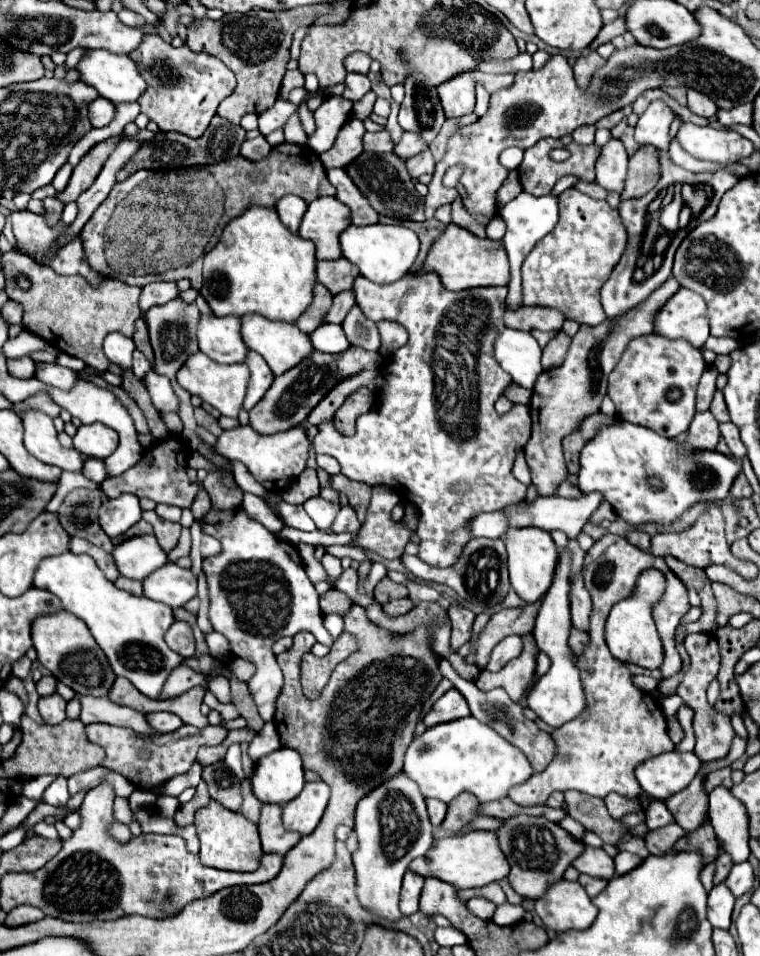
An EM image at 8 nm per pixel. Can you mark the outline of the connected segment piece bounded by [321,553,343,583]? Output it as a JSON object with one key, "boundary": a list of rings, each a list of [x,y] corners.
{"boundary":[[[323,555],[323,559],[321,559],[321,563],[323,563],[323,567],[325,567],[325,571],[329,573],[329,577],[331,577],[331,583],[341,575],[341,561],[337,559],[337,557],[333,557],[333,555]]]}

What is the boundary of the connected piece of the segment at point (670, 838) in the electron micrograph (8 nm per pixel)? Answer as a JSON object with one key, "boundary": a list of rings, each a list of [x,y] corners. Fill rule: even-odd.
{"boundary":[[[673,823],[673,825],[665,825],[663,829],[655,829],[655,831],[649,831],[645,835],[645,845],[649,849],[649,853],[653,855],[661,855],[661,853],[669,853],[673,849],[673,845],[677,843],[679,837],[683,837],[683,829]]]}

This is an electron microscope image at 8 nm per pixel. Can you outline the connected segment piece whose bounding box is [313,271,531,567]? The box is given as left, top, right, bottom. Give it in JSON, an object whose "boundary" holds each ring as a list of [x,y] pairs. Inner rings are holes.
{"boundary":[[[429,271],[429,273],[407,273],[407,277],[403,277],[401,281],[395,283],[395,287],[383,287],[377,283],[367,281],[365,277],[357,275],[355,285],[353,285],[355,297],[357,297],[357,305],[361,307],[363,315],[371,321],[397,321],[401,323],[407,331],[409,331],[409,341],[397,349],[391,359],[381,365],[381,375],[383,375],[383,385],[379,389],[377,395],[377,403],[363,415],[357,417],[357,429],[355,435],[343,435],[335,429],[333,421],[323,421],[317,427],[317,435],[313,439],[313,449],[315,453],[327,453],[331,457],[335,457],[341,465],[341,473],[349,479],[367,483],[367,485],[387,485],[389,489],[395,489],[395,493],[399,493],[399,497],[407,497],[419,511],[419,527],[417,527],[417,535],[421,539],[419,543],[419,557],[435,567],[449,567],[459,559],[459,553],[463,551],[465,543],[471,539],[469,531],[467,531],[467,521],[471,521],[479,511],[497,511],[503,509],[511,503],[519,503],[521,499],[525,499],[527,487],[523,483],[519,483],[513,473],[513,461],[515,461],[515,449],[517,447],[525,447],[525,443],[529,441],[531,435],[531,419],[517,419],[519,415],[497,415],[495,411],[495,401],[503,395],[505,387],[511,383],[509,373],[505,373],[497,361],[493,359],[493,355],[489,355],[489,339],[487,339],[487,313],[503,313],[503,297],[507,297],[507,287],[477,287],[477,289],[463,289],[463,291],[449,291],[441,285],[441,279],[437,273]]]}

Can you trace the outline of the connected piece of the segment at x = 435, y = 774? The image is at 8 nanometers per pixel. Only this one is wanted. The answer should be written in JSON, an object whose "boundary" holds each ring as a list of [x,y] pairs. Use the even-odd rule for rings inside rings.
{"boundary":[[[473,715],[425,729],[425,733],[409,745],[403,771],[409,779],[419,783],[425,797],[435,797],[445,803],[463,791],[473,793],[479,803],[497,801],[507,797],[511,787],[525,783],[533,775],[527,757]]]}

